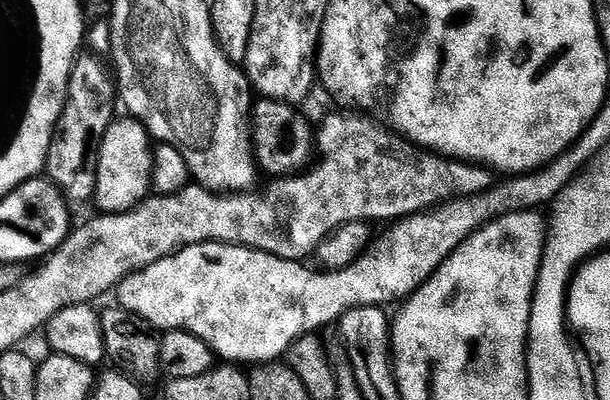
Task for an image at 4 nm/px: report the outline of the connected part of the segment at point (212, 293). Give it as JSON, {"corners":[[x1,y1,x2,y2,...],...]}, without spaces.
{"corners":[[517,175,501,188,496,186,487,192,449,199,441,203,444,205,429,216,412,214,402,224,408,231,408,236,394,237,392,252,380,252,377,256,364,254,348,268,311,272,307,268,307,263,284,260,273,253,244,247,243,244,213,242,191,244,133,272,121,281,115,293,121,304,129,312,136,312,143,321,152,323,154,327,162,328,161,330,184,329,196,335,212,348,221,361,235,362,240,366,249,366,248,364,263,366,279,361,299,336,319,333,321,331,319,328,324,328,327,324,335,325,349,308,375,308,388,306,391,300,397,302,407,300,436,273,440,263,462,241,467,240,476,229,483,228,497,216,504,216,507,212,528,210,533,206,551,205,551,198,544,196,542,190,546,186,532,186,524,182,528,182,528,175]]}

